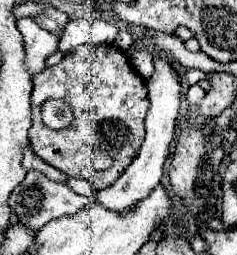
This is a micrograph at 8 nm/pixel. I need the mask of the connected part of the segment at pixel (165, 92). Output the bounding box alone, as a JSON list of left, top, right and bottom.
[94,52,182,212]

